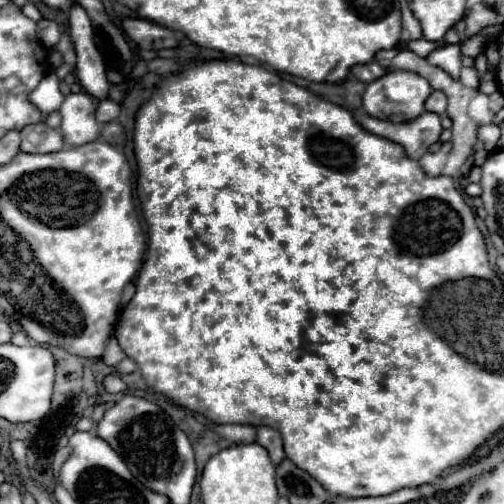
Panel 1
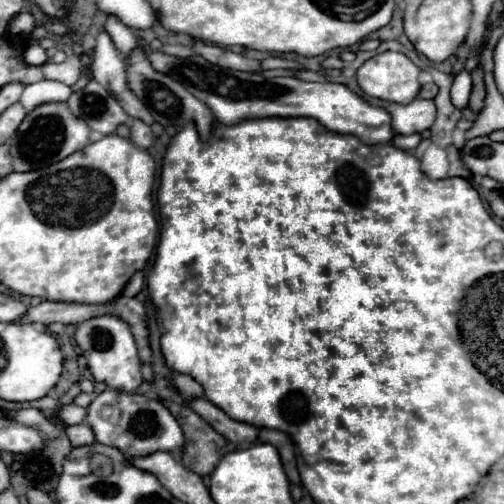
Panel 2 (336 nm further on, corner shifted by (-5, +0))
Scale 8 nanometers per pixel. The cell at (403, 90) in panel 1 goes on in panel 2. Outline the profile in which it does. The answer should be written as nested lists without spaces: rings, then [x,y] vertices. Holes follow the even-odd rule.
[[[382,52],[366,60],[358,72],[358,86],[384,102],[408,104],[418,96],[420,68],[402,52]]]

